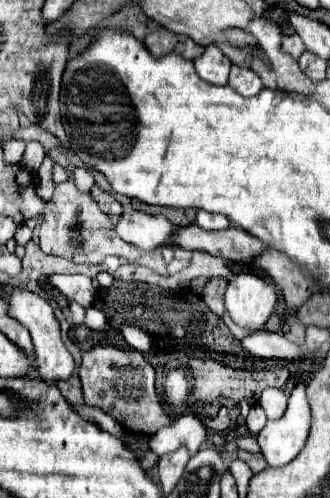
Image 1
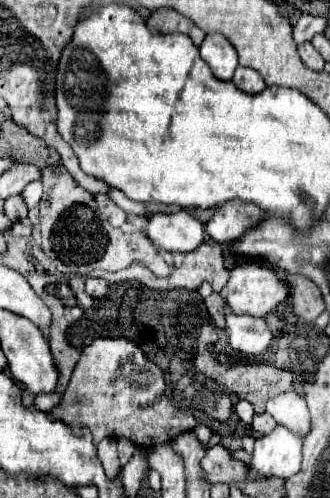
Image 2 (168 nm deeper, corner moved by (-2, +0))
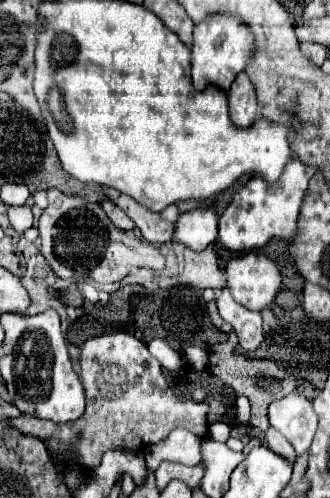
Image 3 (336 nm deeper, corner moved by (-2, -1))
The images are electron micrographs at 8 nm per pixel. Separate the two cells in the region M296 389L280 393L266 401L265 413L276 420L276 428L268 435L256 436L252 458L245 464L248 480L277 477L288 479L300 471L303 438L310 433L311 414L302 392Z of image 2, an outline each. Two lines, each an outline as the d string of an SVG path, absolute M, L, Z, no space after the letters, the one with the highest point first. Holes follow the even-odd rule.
M296 389L280 393L266 401L265 413L268 413L277 425L282 425L285 429L301 439L310 433L311 414L303 398L302 392Z
M282 425L268 435L256 436L252 458L245 464L248 480L288 479L300 471L303 439Z

